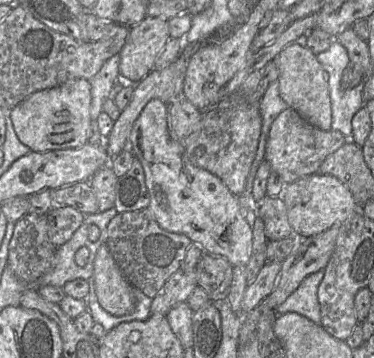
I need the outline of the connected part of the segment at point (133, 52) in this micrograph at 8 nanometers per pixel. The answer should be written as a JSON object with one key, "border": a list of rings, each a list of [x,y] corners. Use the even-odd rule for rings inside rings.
{"border":[[[146,16],[129,29],[119,52],[119,74],[123,82],[136,84],[154,69],[155,61],[169,36],[168,21]]]}

